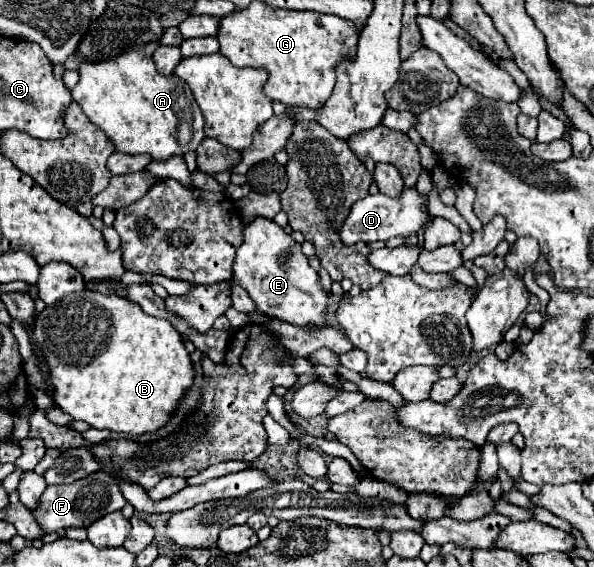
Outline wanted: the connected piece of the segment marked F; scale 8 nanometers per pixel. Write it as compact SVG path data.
M103 471L91 473L85 479L79 479L69 485L49 485L45 493L41 495L39 507L35 509L35 519L43 527L43 531L53 533L59 529L69 529L69 527L89 527L97 519L105 517L107 513L121 511L125 505L125 497L119 491L117 481L111 475L105 475Z

